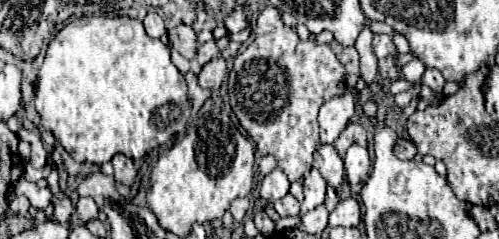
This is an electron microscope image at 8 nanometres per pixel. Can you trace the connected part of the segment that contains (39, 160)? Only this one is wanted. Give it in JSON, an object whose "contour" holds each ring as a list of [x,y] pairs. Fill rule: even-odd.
{"contour":[[[21,128],[17,132],[17,135],[20,140],[21,137],[25,137],[25,139],[30,142],[30,145],[32,145],[29,163],[35,169],[42,169],[42,167],[47,164],[48,153],[46,152],[46,149],[44,149],[44,143],[42,143],[40,135],[36,135],[25,128]]]}

